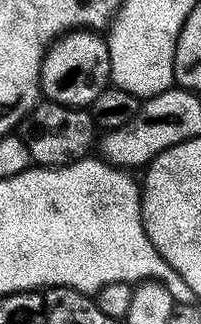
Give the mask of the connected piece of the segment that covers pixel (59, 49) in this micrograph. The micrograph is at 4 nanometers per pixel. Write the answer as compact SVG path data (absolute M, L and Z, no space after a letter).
M75 30L72 32L66 33L65 36L58 37L57 40L51 44L50 49L46 52L46 57L42 63L42 83L40 85L40 92L47 101L54 101L57 104L63 104L64 107L70 108L80 108L85 109L91 102L96 98L96 94L100 94L100 90L104 90L110 83L110 51L106 45L107 37L105 35L99 34L94 30Z

